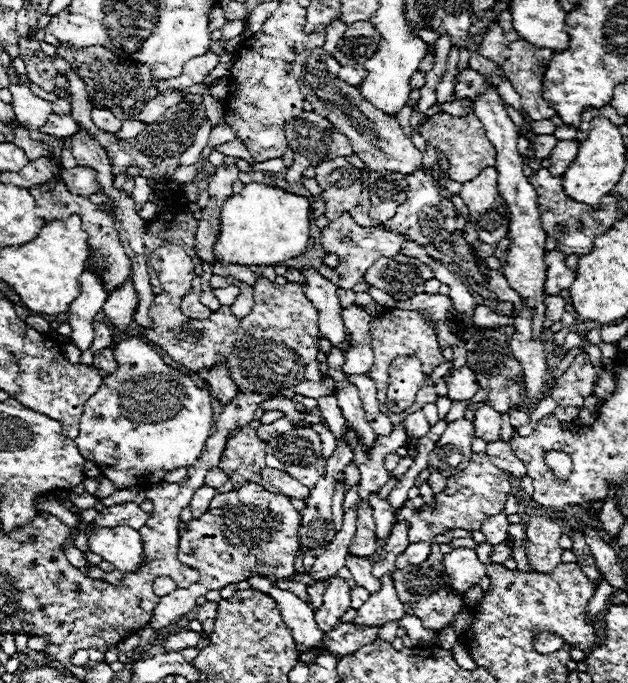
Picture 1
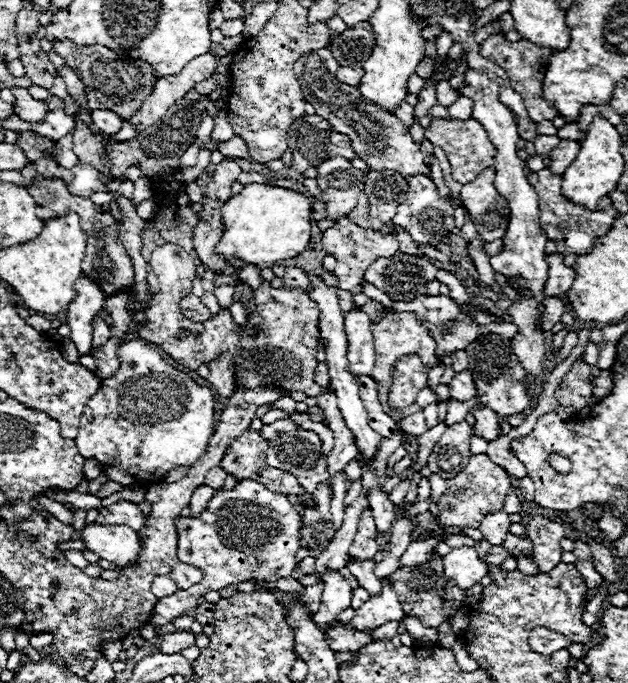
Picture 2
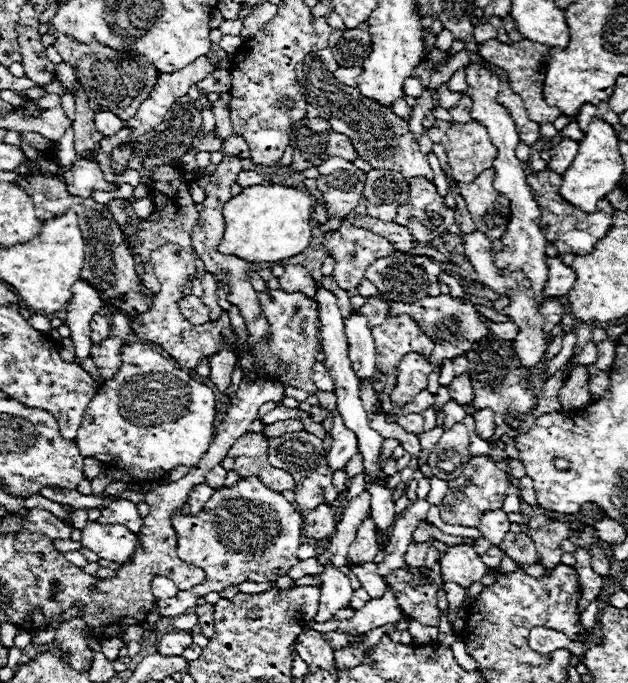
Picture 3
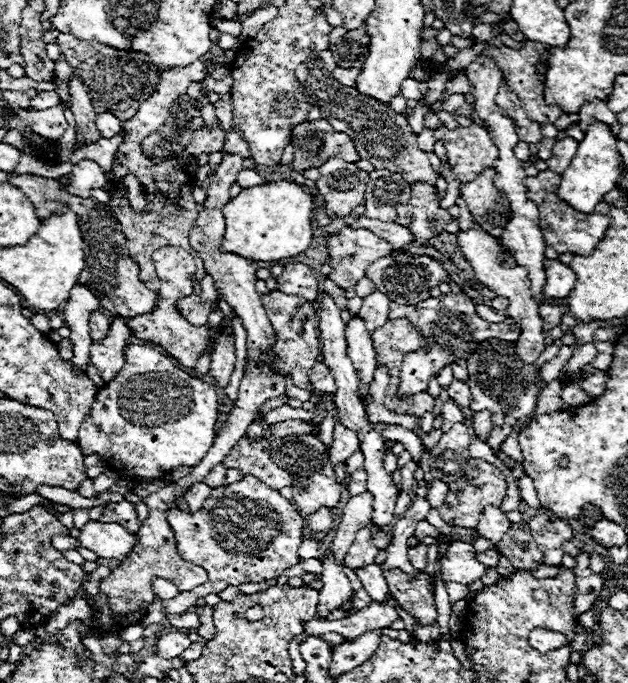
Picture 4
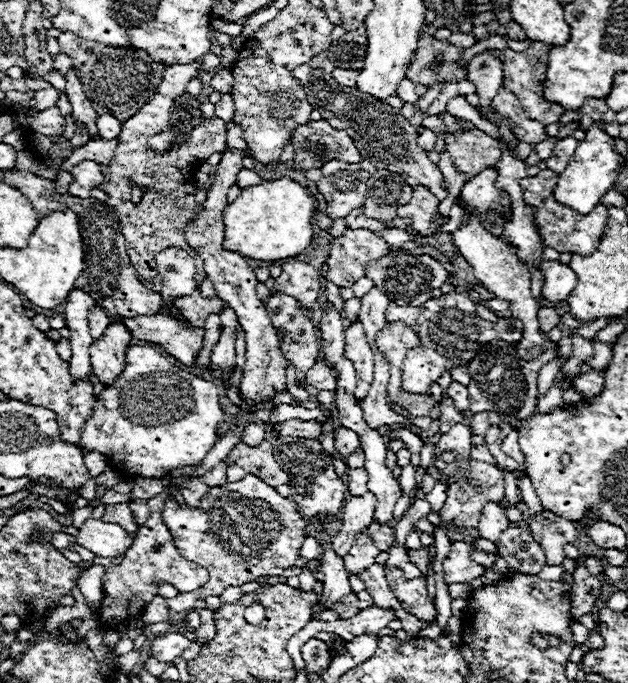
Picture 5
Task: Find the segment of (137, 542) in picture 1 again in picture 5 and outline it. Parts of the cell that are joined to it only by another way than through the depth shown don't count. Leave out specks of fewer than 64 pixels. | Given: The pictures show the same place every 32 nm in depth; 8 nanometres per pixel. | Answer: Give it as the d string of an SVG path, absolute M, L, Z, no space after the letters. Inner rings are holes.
M88 518L74 536L76 544L94 552L96 556L120 556L132 546L132 538L118 524L104 522L102 518Z

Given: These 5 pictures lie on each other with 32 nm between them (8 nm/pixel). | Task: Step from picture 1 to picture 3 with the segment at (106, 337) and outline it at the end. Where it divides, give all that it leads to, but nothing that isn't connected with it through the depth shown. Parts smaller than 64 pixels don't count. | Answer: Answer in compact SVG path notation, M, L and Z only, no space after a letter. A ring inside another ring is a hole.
M94 314L92 316L92 342L94 344L98 344L100 340L104 340L104 336L108 336L108 330L110 330L110 322L104 318L104 316L100 316L100 314Z

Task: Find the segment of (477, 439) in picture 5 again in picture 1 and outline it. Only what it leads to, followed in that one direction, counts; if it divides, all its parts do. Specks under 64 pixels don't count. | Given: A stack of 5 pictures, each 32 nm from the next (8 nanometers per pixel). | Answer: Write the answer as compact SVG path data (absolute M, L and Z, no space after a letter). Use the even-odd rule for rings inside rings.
M482 404L474 408L474 434L486 442L500 440L500 428L502 418L496 410L492 410L488 404Z

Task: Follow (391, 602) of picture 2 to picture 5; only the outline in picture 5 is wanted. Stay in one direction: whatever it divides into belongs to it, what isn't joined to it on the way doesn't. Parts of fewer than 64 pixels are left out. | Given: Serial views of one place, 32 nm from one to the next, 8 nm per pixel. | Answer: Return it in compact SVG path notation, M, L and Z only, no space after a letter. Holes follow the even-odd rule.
M376 606L358 612L350 620L334 620L334 622L318 622L318 620L312 620L306 628L302 628L296 636L290 638L290 642L288 642L288 654L290 656L298 654L300 652L300 646L308 638L312 638L316 632L334 632L334 634L342 636L346 642L352 642L358 636L376 634L378 630L382 630L384 626L388 626L388 622L392 622L392 620L396 620L396 616L392 612L380 610Z

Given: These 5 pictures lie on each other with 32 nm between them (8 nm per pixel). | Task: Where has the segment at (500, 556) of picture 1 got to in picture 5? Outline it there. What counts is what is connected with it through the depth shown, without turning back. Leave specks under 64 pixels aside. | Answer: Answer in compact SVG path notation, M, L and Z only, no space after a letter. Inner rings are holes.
M474 542L470 544L470 548L472 548L472 560L476 560L478 564L482 564L482 566L486 566L486 568L490 568L490 566L496 562L496 558L498 558L498 556L494 556L494 554L488 554L488 552L478 550Z

